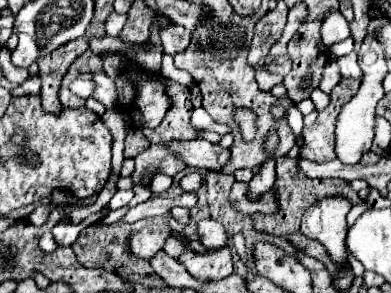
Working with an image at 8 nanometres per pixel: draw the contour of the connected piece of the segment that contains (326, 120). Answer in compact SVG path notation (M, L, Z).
M334 89L332 101L330 105L318 113L318 119L312 127L304 127L304 147L302 147L302 157L316 161L316 163L324 163L324 161L332 161L332 153L334 149L334 129L336 129L336 119L338 113L344 105L346 99L352 97L352 93L356 93L358 89L350 89L350 95L344 93L348 89Z

